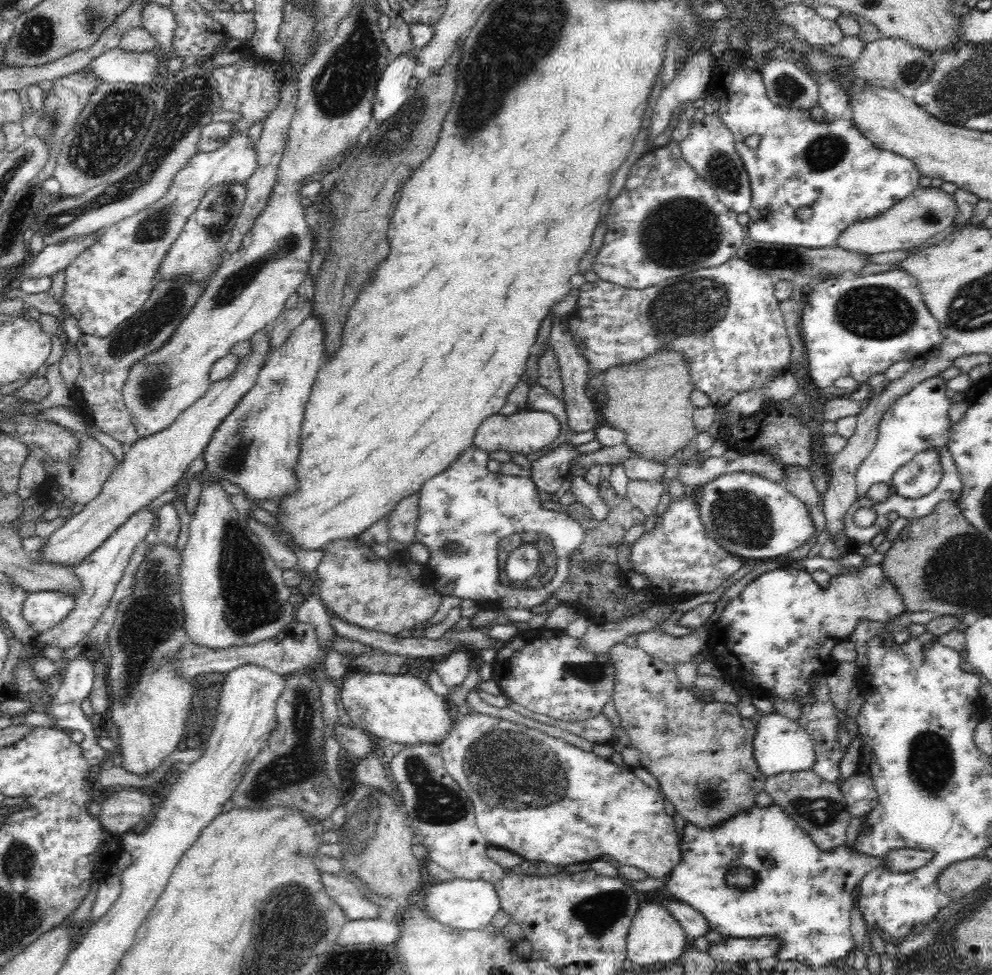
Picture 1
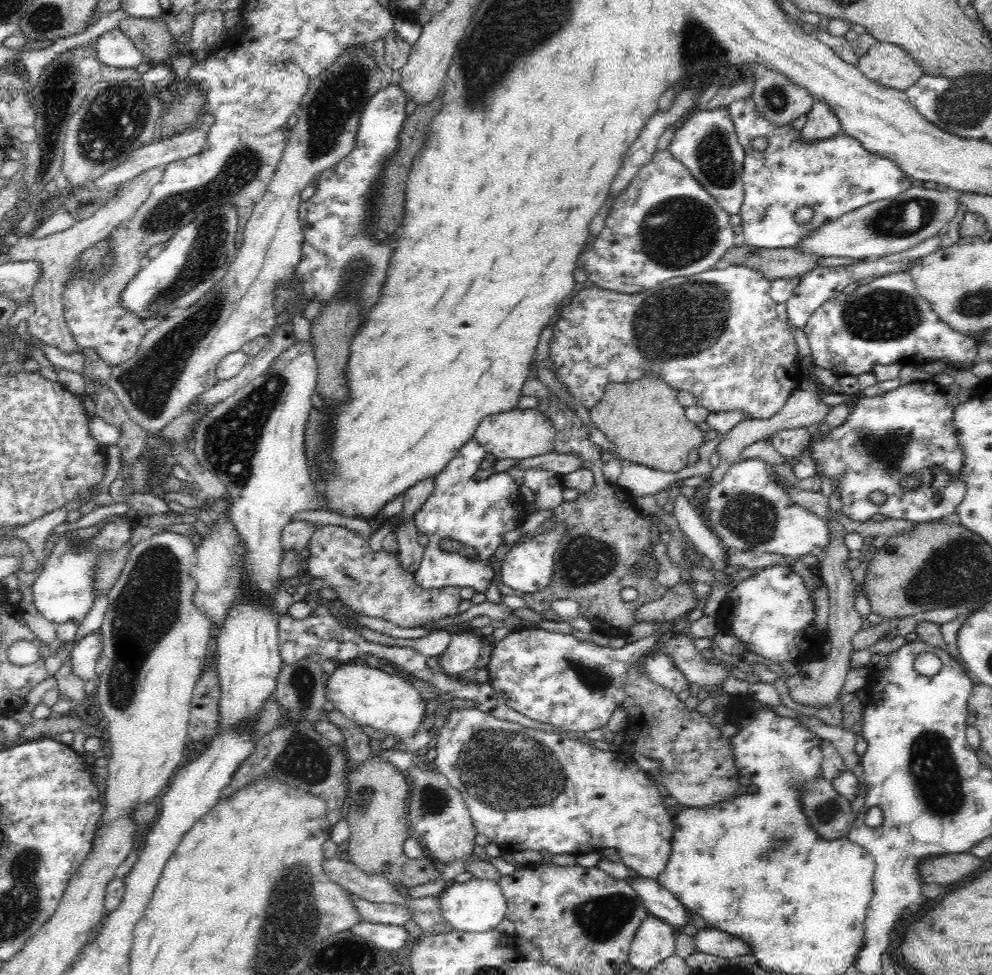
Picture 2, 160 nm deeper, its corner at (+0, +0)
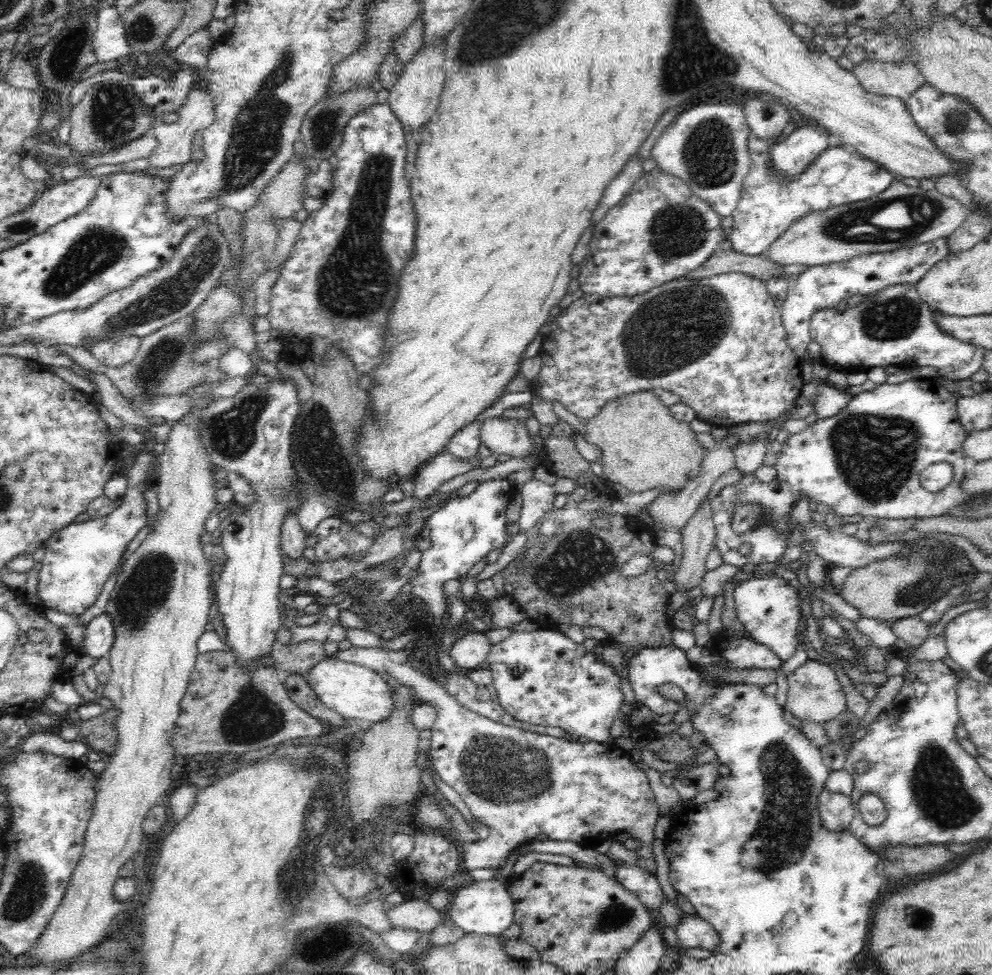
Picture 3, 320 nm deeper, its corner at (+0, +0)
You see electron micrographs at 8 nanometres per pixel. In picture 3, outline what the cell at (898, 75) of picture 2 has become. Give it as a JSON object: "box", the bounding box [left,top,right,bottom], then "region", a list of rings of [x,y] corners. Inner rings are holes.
{"box":[852,59,926,105],"region":[[[866,59],[852,71],[866,93],[879,97],[896,97],[906,105],[911,94],[926,84],[925,76],[911,61],[894,65]]]}

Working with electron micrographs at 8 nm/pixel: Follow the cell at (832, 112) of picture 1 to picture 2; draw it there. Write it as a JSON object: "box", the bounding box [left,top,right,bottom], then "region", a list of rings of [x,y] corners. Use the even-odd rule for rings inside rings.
{"box":[800,99,840,143],"region":[[[816,99],[806,114],[806,124],[800,130],[800,143],[815,143],[840,132],[838,117],[828,110],[824,101]]]}

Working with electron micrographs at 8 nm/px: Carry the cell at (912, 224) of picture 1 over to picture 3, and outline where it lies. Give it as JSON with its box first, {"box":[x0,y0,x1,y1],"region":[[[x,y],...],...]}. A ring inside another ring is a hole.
{"box":[761,179,968,267],"region":[[[893,179],[890,186],[876,196],[802,214],[792,220],[792,224],[761,254],[780,266],[802,264],[811,267],[842,262],[858,254],[892,252],[939,238],[946,240],[968,213],[957,198],[940,194],[936,189],[925,191]]]}

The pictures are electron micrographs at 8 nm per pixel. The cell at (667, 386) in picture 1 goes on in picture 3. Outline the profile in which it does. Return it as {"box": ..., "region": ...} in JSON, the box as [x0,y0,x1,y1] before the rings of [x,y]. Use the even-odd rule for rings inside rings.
{"box":[584,391,704,494],"region":[[[644,391],[608,402],[586,423],[584,439],[598,446],[601,456],[602,478],[608,484],[620,484],[630,494],[644,493],[654,488],[666,489],[661,494],[680,494],[690,479],[690,472],[698,470],[704,449],[696,441],[690,426],[668,415],[656,396],[656,391]]]}

